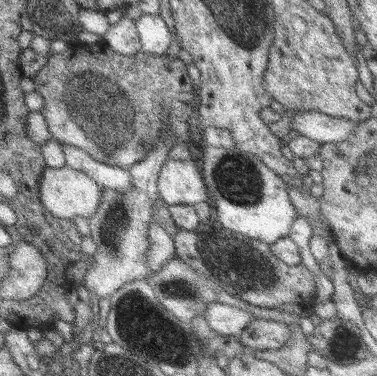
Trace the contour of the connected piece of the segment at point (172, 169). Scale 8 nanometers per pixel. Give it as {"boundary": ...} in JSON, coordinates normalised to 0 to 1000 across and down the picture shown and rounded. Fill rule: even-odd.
{"boundary":[[[438,426],[419,455],[414,511],[419,529],[443,548],[485,543],[517,551],[557,540],[533,463],[501,426]]]}

